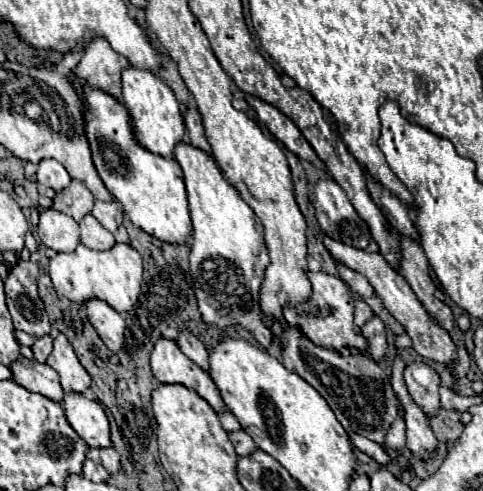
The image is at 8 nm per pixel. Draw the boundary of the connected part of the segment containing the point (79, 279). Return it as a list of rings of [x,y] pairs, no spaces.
[[[118,242],[110,250],[102,252],[78,244],[72,254],[56,254],[50,260],[48,274],[56,292],[76,304],[84,304],[88,298],[100,298],[108,302],[116,312],[128,312],[140,296],[142,256],[138,250],[124,242]]]

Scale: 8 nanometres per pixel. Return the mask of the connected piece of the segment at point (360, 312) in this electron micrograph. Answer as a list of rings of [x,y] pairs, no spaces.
[[[356,298],[356,300],[354,300],[354,306],[356,306],[356,324],[358,324],[358,326],[362,326],[368,318],[374,316],[372,308],[370,308],[362,298]]]

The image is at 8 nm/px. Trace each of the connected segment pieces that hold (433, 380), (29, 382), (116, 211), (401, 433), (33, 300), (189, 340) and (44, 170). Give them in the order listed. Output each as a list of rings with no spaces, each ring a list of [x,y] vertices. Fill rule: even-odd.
[[[412,362],[404,370],[404,382],[412,400],[422,408],[428,420],[436,418],[440,410],[440,376],[424,362]]]
[[[18,358],[10,364],[12,380],[30,392],[42,394],[54,402],[62,402],[64,390],[60,386],[58,374],[48,364],[40,364],[34,358]]]
[[[112,198],[112,200],[108,200],[108,202],[96,200],[94,210],[92,210],[92,216],[94,216],[104,228],[108,228],[110,232],[116,232],[116,228],[122,224],[122,208],[120,208],[120,204],[116,202],[116,198]]]
[[[398,402],[398,410],[400,410],[400,416],[390,426],[390,430],[386,432],[386,438],[384,438],[384,444],[392,450],[402,450],[404,444],[406,444],[406,424],[404,424],[404,406],[402,406],[402,402]]]
[[[18,258],[4,280],[6,304],[12,314],[16,330],[24,330],[30,336],[44,336],[50,332],[48,314],[44,302],[38,296],[40,268],[32,260]]]
[[[182,330],[176,342],[178,342],[180,350],[182,350],[192,362],[196,362],[202,370],[208,370],[208,350],[206,350],[204,344],[198,340],[198,336],[194,336],[190,330]]]
[[[42,160],[36,172],[36,178],[38,178],[38,184],[54,188],[56,192],[62,192],[72,180],[66,168],[56,160]]]

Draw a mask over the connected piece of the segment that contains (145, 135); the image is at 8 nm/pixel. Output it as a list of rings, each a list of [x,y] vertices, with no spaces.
[[[126,68],[122,70],[122,94],[124,94],[124,104],[128,106],[132,128],[136,134],[136,140],[148,148],[154,154],[160,156],[172,156],[172,150],[176,142],[184,138],[184,118],[180,114],[178,100],[170,86],[166,86],[156,74],[150,70],[140,70],[140,68]]]

